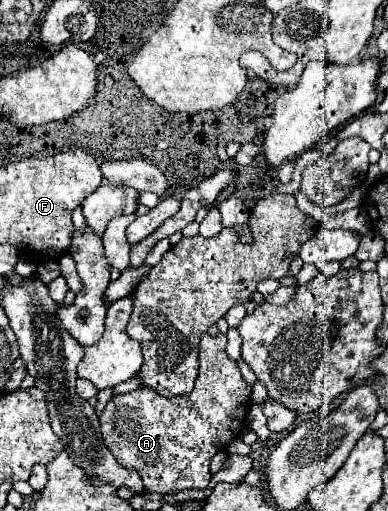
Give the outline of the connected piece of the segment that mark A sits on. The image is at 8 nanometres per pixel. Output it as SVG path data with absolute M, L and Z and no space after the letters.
M209 333L201 335L199 375L189 395L161 397L159 393L155 393L155 389L143 387L143 389L125 393L125 395L115 395L103 409L99 423L101 423L101 435L105 441L105 447L113 453L119 465L127 469L135 469L141 475L145 491L171 495L171 493L185 491L185 489L205 489L211 481L211 473L209 473L211 457L217 451L223 451L247 427L245 419L247 419L247 411L251 405L253 387L245 383L245 379L239 373L237 363L227 355L225 345L227 345L227 337L223 333L215 337Z

